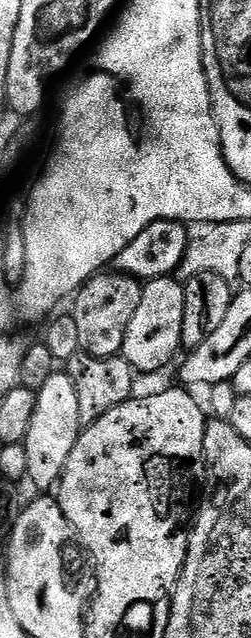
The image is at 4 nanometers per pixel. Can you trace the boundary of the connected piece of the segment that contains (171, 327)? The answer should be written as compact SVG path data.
M176 276L156 277L154 281L144 282L139 307L131 323L127 323L127 339L123 339L120 356L131 363L138 373L157 373L182 348L183 303L185 286Z

